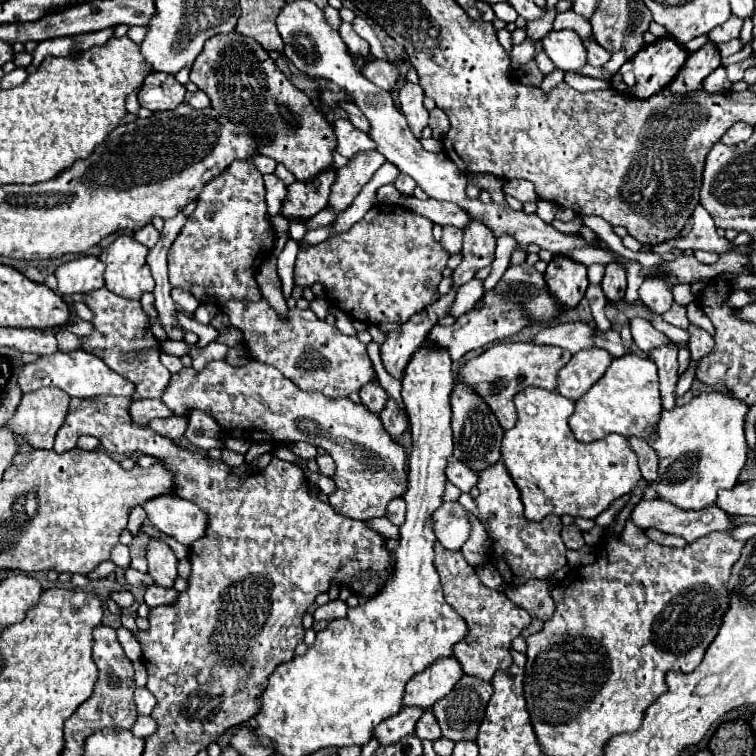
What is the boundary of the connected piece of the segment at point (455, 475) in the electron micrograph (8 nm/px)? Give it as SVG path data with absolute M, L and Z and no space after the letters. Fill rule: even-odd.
M451 458L447 466L447 478L461 490L461 492L471 492L473 486L477 486L479 472L473 472L469 466L461 464L459 460Z

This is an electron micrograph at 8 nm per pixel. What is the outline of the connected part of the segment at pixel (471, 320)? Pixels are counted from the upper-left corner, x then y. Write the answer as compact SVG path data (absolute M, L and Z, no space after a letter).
M529 264L509 266L499 284L483 294L485 308L469 310L463 316L457 318L453 326L433 326L423 346L437 346L449 352L451 360L457 362L463 354L475 348L483 348L495 340L503 340L507 336L517 334L521 328L533 324L533 322L551 322L555 314L559 314L559 306L549 296L543 276Z

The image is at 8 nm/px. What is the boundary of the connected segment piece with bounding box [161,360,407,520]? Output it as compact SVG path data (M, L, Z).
M211 360L201 372L195 372L193 368L183 368L171 376L171 382L161 400L165 400L165 404L177 416L189 416L189 412L195 408L211 414L231 438L243 438L247 442L283 444L303 440L321 446L327 454L333 456L337 466L337 472L331 476L331 480L335 482L335 492L329 496L329 504L341 516L355 520L381 518L385 516L389 502L403 496L407 490L407 454L403 446L387 434L379 416L369 412L363 404L351 402L349 398L327 398L321 392L303 392L293 382L285 380L281 372L277 372L277 368L259 364L257 360L251 360L247 366L239 368L227 364L225 360Z

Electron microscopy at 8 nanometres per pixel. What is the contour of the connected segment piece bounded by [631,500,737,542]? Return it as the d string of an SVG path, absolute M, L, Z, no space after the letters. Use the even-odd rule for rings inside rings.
M641 500L637 504L637 508L633 508L631 512L631 520L633 524L637 524L639 528L657 528L661 532L667 532L667 534L679 534L683 536L687 542L693 542L701 536L707 536L709 532L715 532L715 530L735 530L737 524L733 524L733 518L729 514L725 514L721 508L717 508L715 504L711 504L709 508L701 508L697 512L689 512L689 510L683 510L683 508L677 508L665 500Z

